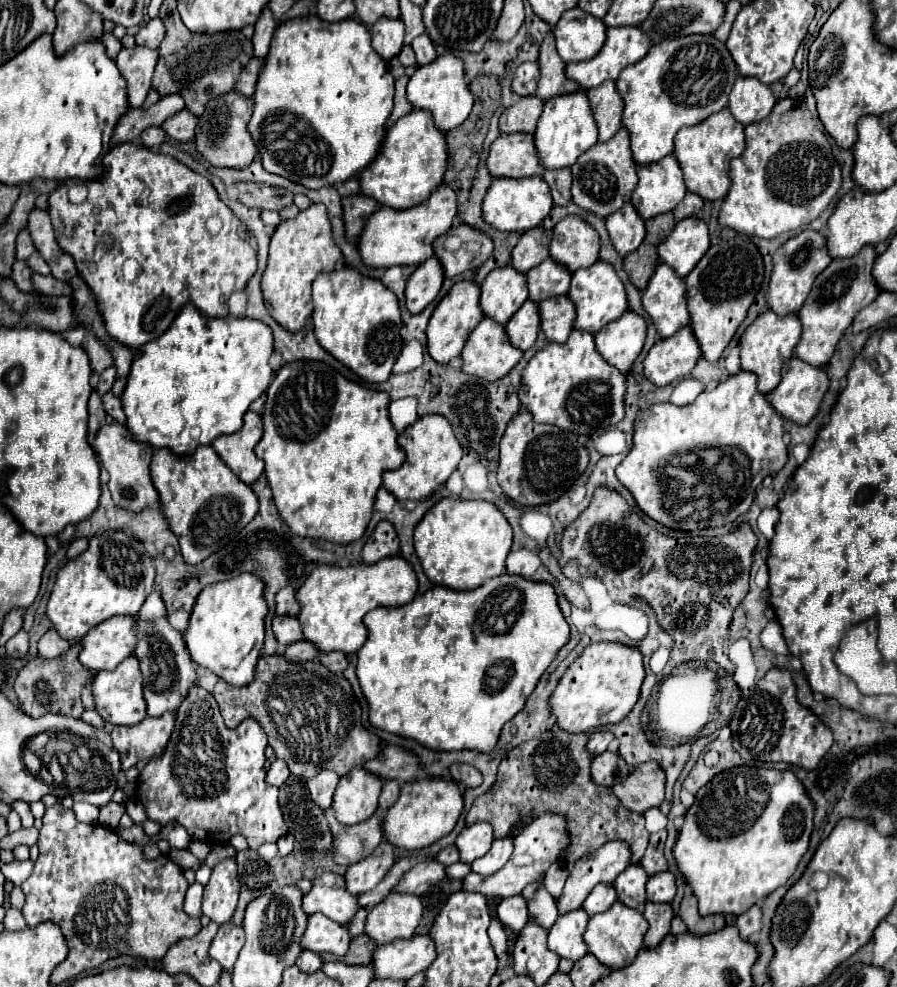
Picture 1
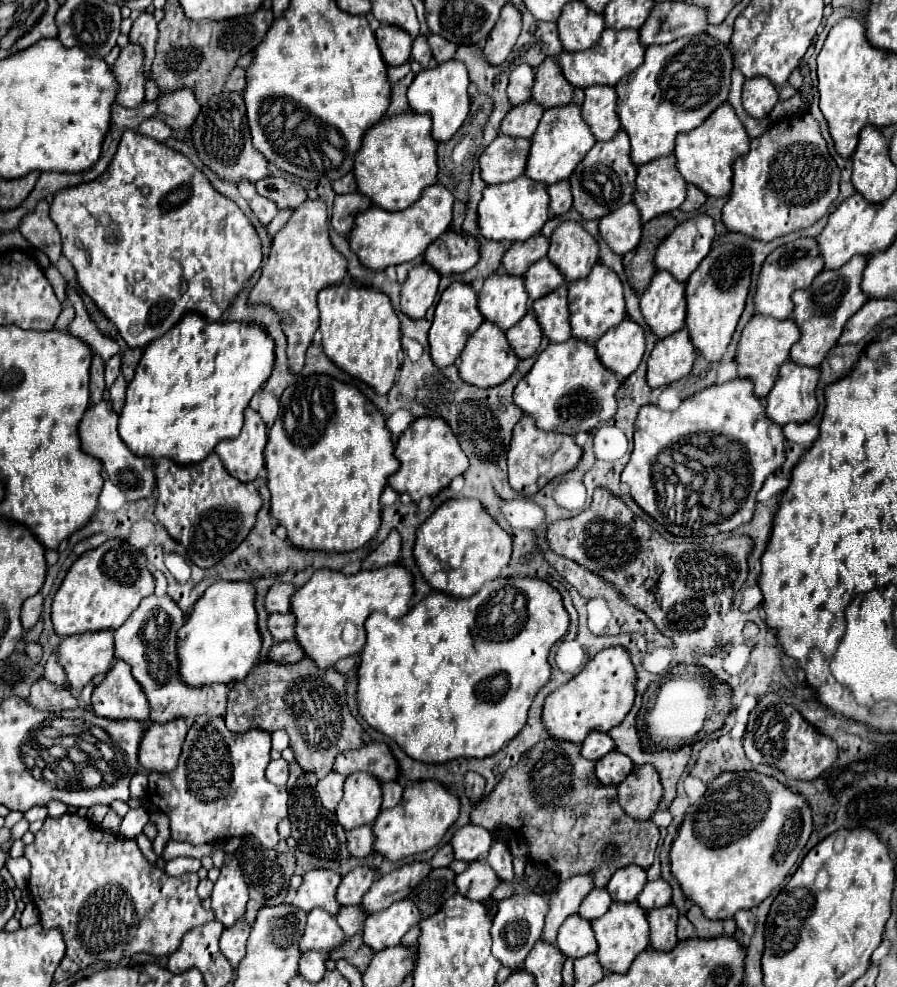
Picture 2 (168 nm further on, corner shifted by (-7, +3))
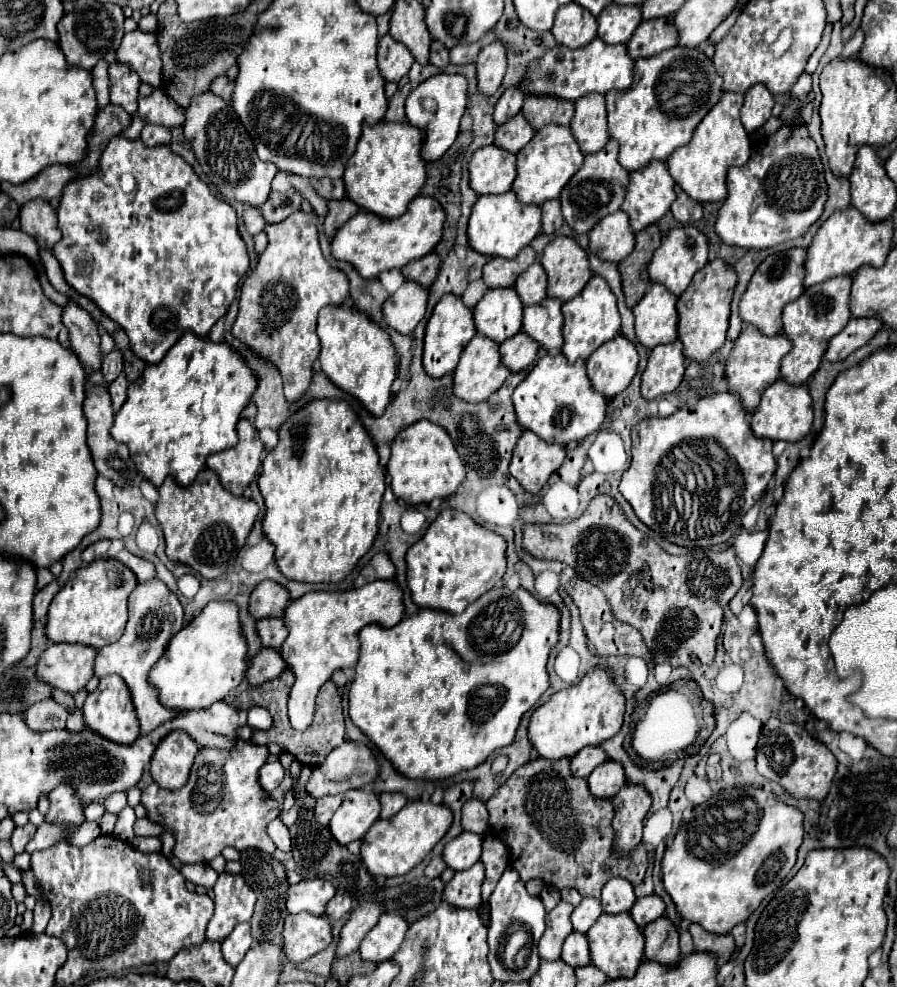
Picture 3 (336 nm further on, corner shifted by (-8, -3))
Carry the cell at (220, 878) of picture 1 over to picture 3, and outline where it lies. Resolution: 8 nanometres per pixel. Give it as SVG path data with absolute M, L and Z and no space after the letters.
M222 873L214 885L214 915L206 927L206 939L224 941L238 923L250 921L256 895L240 875Z

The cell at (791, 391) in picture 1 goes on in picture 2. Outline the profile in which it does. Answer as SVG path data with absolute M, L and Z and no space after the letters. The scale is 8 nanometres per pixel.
M785 361L773 389L767 395L767 417L777 425L811 421L817 413L817 383L819 369Z

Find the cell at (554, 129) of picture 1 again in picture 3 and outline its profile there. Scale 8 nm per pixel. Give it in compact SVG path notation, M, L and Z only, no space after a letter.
M546 125L546 129L540 129L516 155L516 179L512 183L512 191L524 205L542 205L548 199L558 199L562 187L580 169L582 161L584 153L574 141L570 129L562 129L560 125Z

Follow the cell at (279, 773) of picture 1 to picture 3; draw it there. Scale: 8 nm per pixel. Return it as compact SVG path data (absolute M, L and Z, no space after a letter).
M280 761L264 763L262 769L258 771L258 779L260 779L260 785L262 785L264 791L272 791L272 789L276 789L282 783L284 767L280 765Z

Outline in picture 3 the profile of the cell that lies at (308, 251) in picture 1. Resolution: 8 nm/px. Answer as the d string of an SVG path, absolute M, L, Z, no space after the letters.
M292 213L286 221L272 223L264 227L268 235L268 247L258 257L258 263L252 275L246 275L242 285L242 295L238 303L238 315L232 325L232 335L260 355L264 361L272 363L284 381L284 397L288 403L296 403L310 387L312 381L312 367L320 353L320 339L316 335L316 317L318 311L326 305L342 305L348 297L348 277L330 267L324 259L318 243L318 229L316 229L316 215L314 213Z

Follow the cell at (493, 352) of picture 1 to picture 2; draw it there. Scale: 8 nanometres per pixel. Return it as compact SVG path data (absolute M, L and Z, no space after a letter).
M483 321L481 327L475 331L475 335L469 337L469 341L461 353L459 375L463 381L469 381L471 385L477 385L477 387L495 387L495 385L507 381L513 375L513 371L517 369L517 365L519 365L519 357L511 351L505 331L491 321Z

